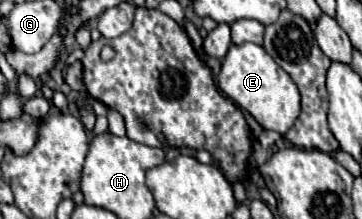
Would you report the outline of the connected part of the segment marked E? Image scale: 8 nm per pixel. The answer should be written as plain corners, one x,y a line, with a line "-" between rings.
255,43
233,45
229,49
221,65
219,89
235,105
249,111
263,129
271,129
281,135
293,127
295,119
301,113
301,95
297,85
291,81
291,77
287,77
287,73
283,73
283,69
279,69
279,65
275,65
271,57
267,57
265,49

